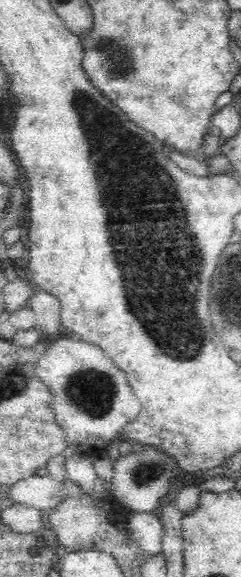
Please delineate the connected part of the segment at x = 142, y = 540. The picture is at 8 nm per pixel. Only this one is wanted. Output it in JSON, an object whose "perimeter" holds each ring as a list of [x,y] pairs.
{"perimeter":[[[136,512],[128,519],[127,529],[129,538],[146,555],[156,556],[163,553],[164,527],[155,513]]]}

